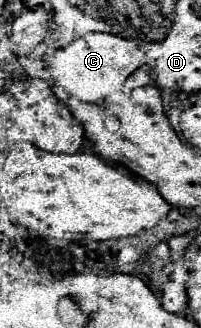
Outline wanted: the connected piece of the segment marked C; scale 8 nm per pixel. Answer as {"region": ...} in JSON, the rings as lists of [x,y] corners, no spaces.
{"region":[[[97,31],[75,39],[71,45],[55,49],[55,53],[47,57],[47,67],[51,69],[53,81],[63,87],[71,97],[85,103],[97,103],[119,89],[125,83],[127,75],[141,67],[141,59],[143,49],[135,47],[131,41]]]}

